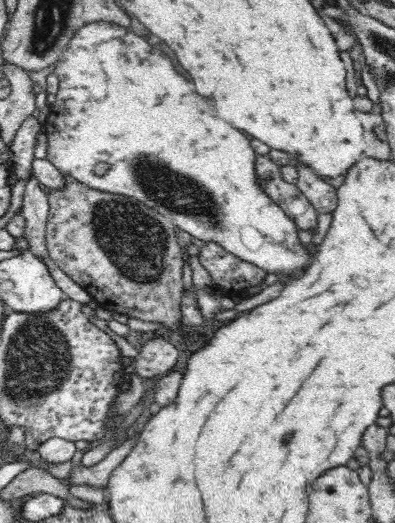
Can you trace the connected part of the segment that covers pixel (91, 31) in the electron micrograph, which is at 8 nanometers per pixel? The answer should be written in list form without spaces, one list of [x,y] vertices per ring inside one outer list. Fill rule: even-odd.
[[[94,23],[78,29],[73,35],[73,39],[70,40],[69,47],[62,53],[61,60],[55,66],[55,73],[60,80],[60,89],[55,94],[54,103],[49,106],[49,114],[42,123],[42,129],[47,137],[46,159],[54,164],[62,175],[70,176],[86,187],[101,192],[137,199],[148,207],[156,209],[163,217],[170,218],[178,230],[186,231],[201,240],[211,239],[227,252],[239,257],[241,261],[257,265],[266,273],[278,273],[282,277],[294,279],[306,269],[306,265],[310,263],[310,251],[313,249],[300,244],[295,222],[291,221],[282,212],[282,208],[274,204],[274,201],[270,200],[270,197],[266,196],[258,186],[256,170],[254,170],[255,159],[258,155],[250,147],[250,137],[246,137],[246,133],[240,133],[238,129],[234,129],[234,125],[226,125],[226,121],[218,121],[218,117],[214,117],[214,109],[210,109],[210,105],[206,105],[206,101],[202,101],[202,97],[196,91],[190,91],[192,81],[184,79],[184,75],[180,75],[180,71],[174,69],[172,59],[166,53],[162,53],[160,49],[154,49],[150,43],[146,43],[146,39],[126,31],[124,26]]]

